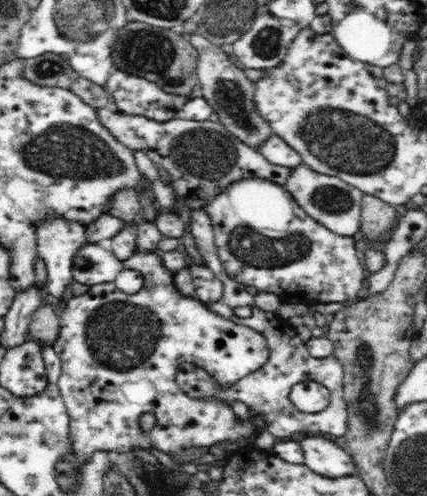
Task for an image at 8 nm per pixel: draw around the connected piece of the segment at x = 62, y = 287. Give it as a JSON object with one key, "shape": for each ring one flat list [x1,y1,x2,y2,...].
{"shape":[[46,217,33,226,36,226,38,257,45,262,45,267,47,267,48,281,46,287,48,294,60,298,59,300,64,299,69,295,70,284,73,284,73,258,77,250,87,244,86,228,77,222,61,217]]}

